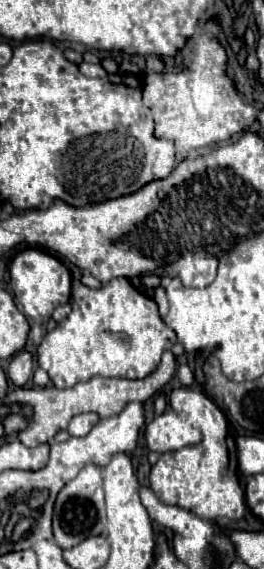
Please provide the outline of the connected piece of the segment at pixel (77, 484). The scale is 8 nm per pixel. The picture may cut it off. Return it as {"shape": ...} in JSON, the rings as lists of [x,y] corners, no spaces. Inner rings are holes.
{"shape":[[[87,465],[57,495],[53,513],[53,539],[61,549],[69,549],[91,535],[99,535],[103,531],[103,523],[105,523],[105,501],[103,501],[101,467]]]}

